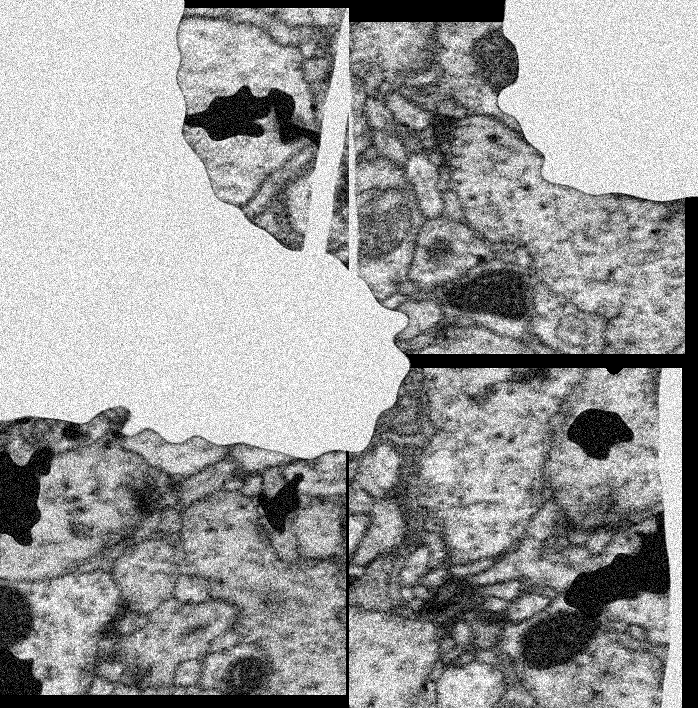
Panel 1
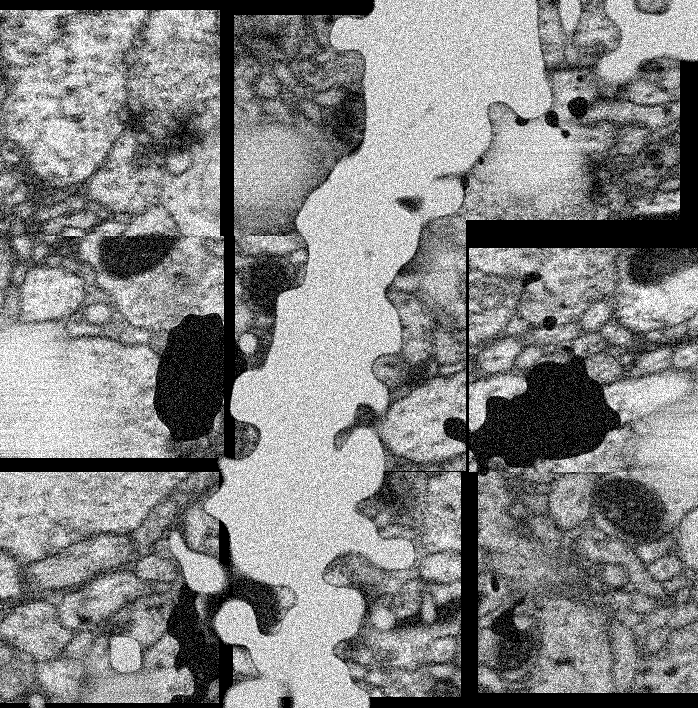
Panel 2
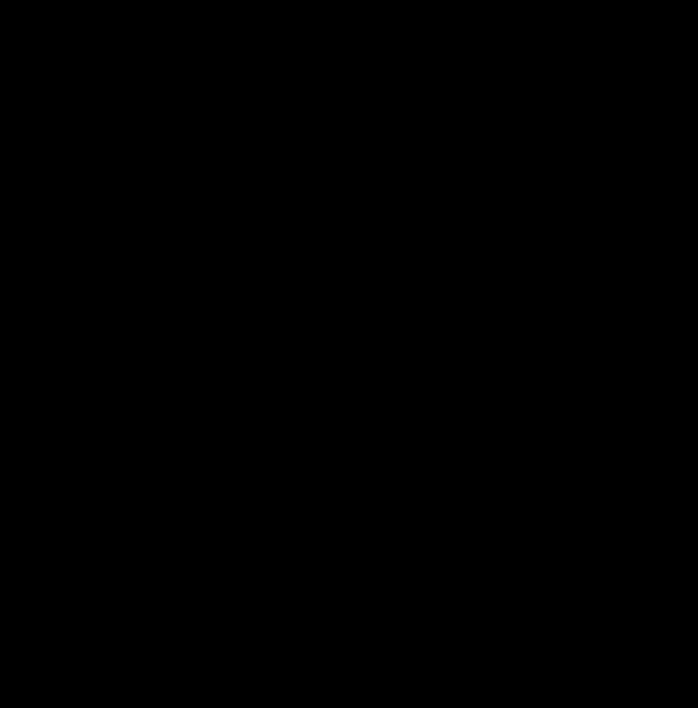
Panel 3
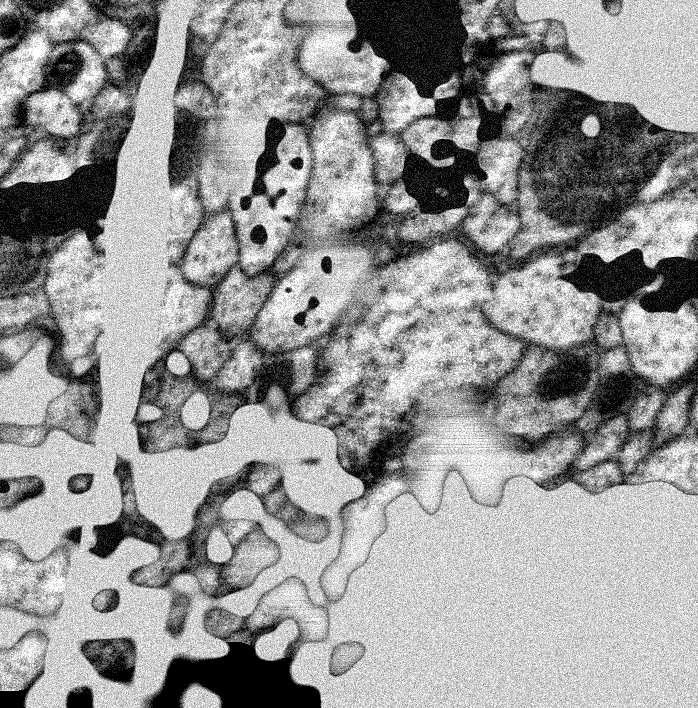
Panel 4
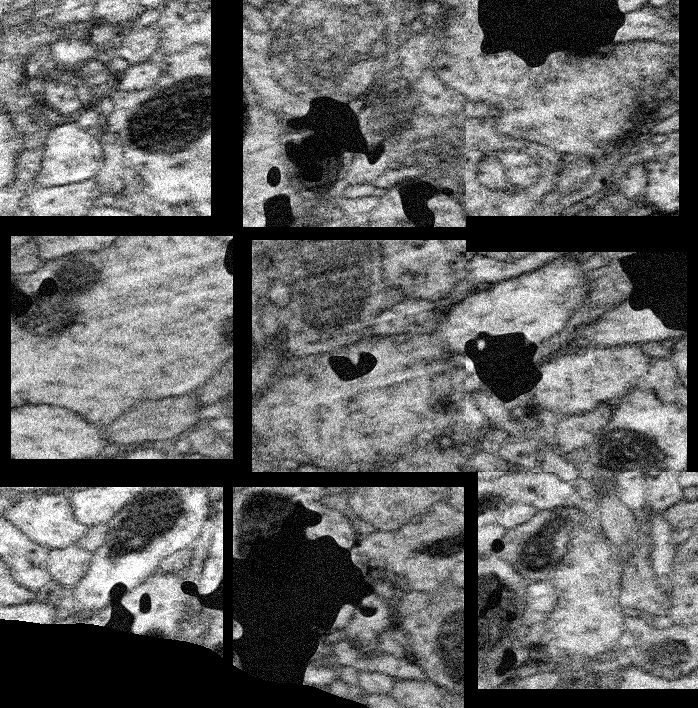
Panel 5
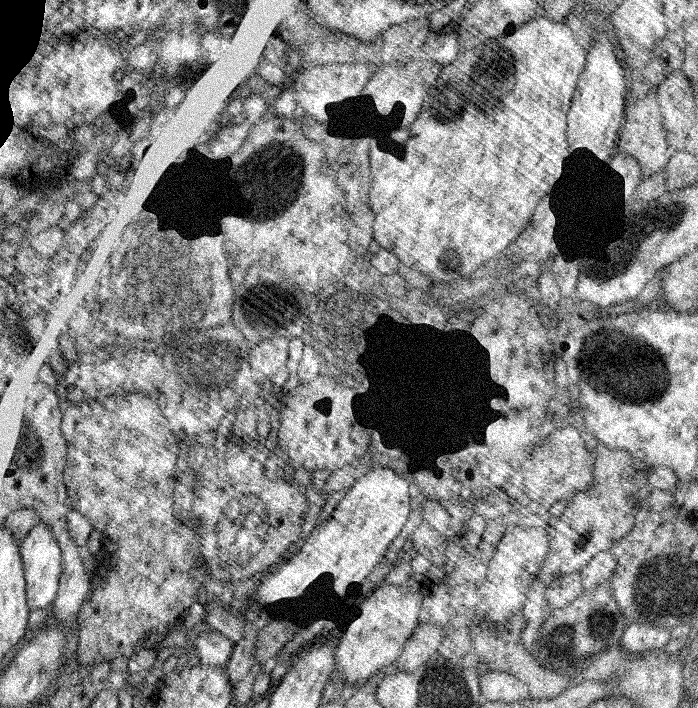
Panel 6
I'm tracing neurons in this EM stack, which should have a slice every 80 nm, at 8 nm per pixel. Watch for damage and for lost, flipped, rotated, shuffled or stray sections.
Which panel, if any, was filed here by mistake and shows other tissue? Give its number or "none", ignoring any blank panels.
4

